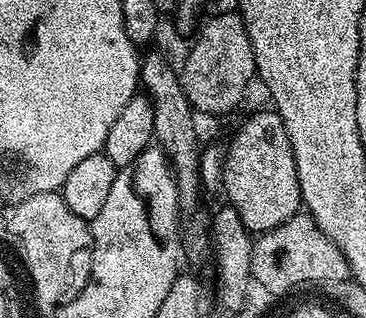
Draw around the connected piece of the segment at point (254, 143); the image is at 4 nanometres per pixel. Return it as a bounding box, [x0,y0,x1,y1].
[221,110,302,234]

